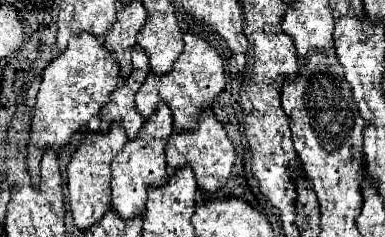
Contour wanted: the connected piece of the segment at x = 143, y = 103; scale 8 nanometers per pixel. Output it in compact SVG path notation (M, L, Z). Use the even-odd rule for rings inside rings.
M189 31L183 33L183 39L185 39L185 49L173 63L171 71L165 75L149 73L137 91L137 111L143 115L143 119L153 115L159 101L165 101L173 113L175 131L187 131L197 127L199 113L207 109L225 87L223 61L217 55L217 51L203 37L193 35Z

